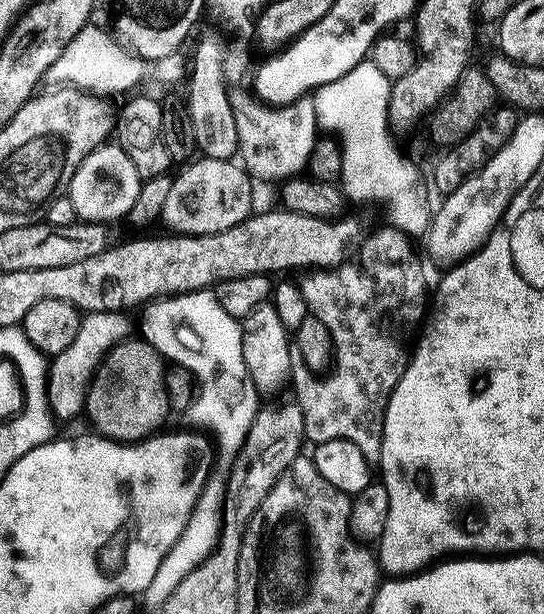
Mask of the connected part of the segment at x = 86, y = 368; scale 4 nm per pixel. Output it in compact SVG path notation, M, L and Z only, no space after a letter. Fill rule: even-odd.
M124 311L87 312L82 315L79 334L71 341L71 346L58 356L52 357L47 364L45 394L49 402L49 411L58 421L73 420L82 415L85 406L87 381L91 380L105 353L109 352L120 340L130 335L129 322Z

